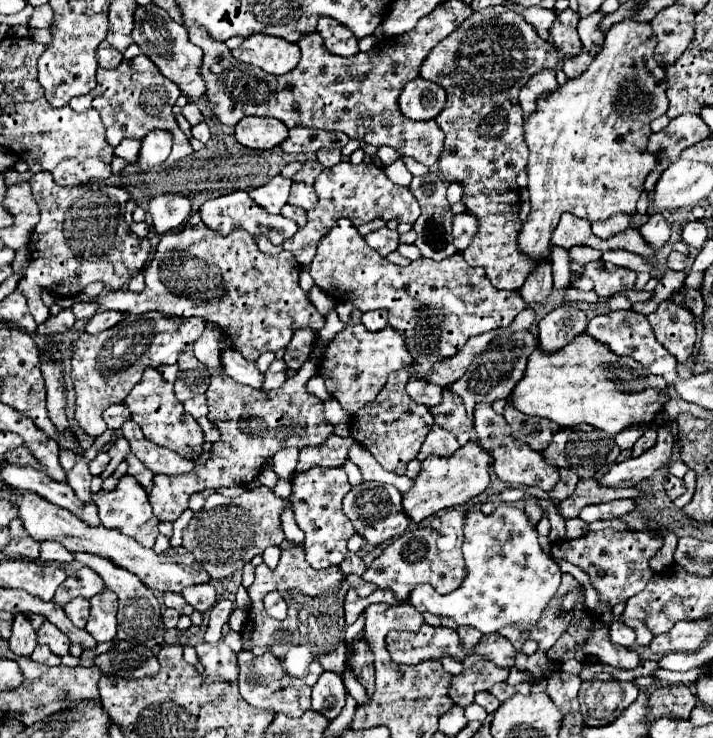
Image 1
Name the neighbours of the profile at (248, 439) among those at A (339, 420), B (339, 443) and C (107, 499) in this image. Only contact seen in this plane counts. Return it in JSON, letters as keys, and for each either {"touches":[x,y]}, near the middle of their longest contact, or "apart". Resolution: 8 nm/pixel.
{"A":{"touches":[325,415]},"B":{"touches":[317,444]},"C":{"touches":[152,508]}}

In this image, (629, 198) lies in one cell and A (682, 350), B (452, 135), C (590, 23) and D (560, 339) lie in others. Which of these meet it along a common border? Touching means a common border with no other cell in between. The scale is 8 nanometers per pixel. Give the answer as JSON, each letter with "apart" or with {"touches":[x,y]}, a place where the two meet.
{"A":"apart","B":{"touches":[525,252]},"C":{"touches":[603,44]},"D":"apart"}

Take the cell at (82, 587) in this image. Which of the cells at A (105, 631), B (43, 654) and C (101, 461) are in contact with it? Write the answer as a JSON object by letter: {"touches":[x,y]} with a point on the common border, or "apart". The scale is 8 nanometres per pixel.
{"A":{"touches":[96,594]},"B":"apart","C":"apart"}

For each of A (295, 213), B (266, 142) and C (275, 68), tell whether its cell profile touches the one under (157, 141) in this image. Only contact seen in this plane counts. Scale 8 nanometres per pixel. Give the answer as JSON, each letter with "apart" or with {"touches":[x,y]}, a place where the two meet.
{"A":"apart","B":"apart","C":"apart"}

